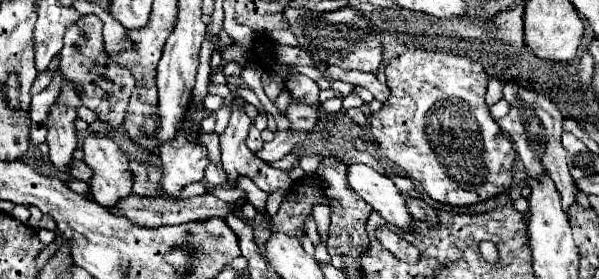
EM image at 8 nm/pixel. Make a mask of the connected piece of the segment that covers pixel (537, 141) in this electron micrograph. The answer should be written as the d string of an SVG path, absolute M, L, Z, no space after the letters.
M504 84L504 98L510 102L512 110L506 118L500 118L498 126L514 138L514 148L516 148L520 160L524 162L526 172L532 178L540 178L542 174L552 178L552 182L560 194L560 200L562 200L562 210L566 210L566 214L568 214L568 210L576 202L576 196L580 190L574 186L574 178L570 176L568 166L566 166L566 150L560 144L562 114L554 106L554 102L550 98L546 98L546 94L534 92L526 86Z

